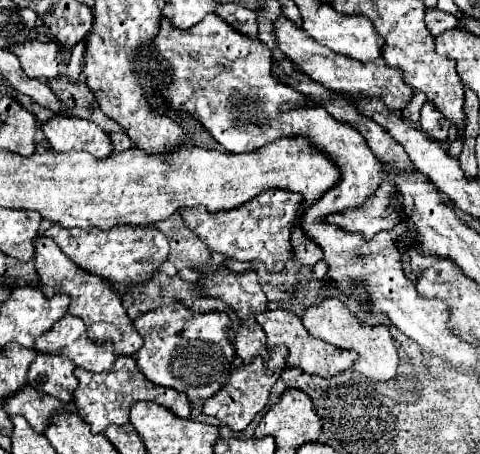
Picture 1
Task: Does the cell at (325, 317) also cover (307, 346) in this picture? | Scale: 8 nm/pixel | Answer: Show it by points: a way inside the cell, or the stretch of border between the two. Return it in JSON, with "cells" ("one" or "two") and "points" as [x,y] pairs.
{"cells":"two","points":[[302,317],[303,325],[313,337],[326,341],[331,345],[354,351],[358,355],[355,365]]}

